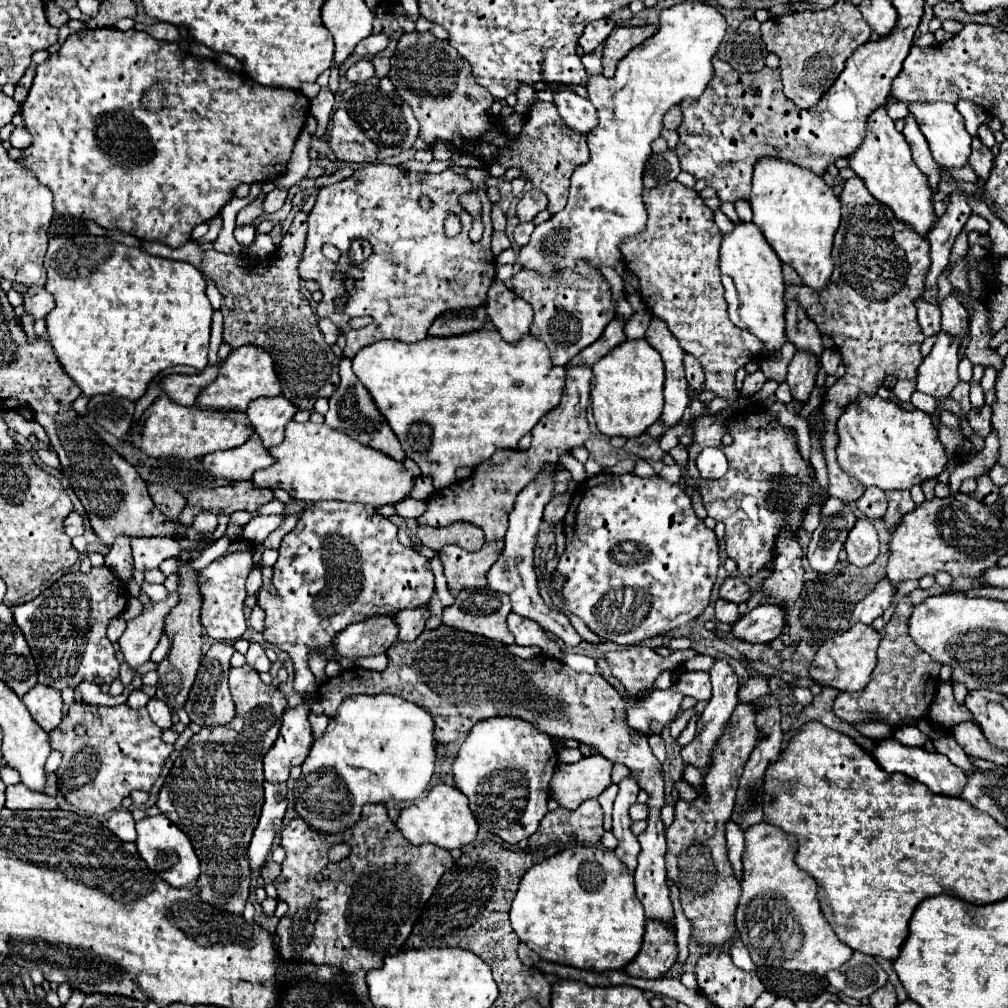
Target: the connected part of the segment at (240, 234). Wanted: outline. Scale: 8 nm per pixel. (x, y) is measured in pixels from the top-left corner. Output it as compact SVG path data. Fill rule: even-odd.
M253 225L237 227L237 229L235 229L235 239L237 239L237 243L239 243L243 249L247 249L247 247L253 243L253 239L255 239L255 227L253 227Z

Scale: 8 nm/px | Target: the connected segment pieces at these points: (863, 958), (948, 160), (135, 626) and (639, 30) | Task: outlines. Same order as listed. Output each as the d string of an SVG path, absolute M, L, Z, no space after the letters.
M855 951L853 957L839 969L829 971L827 981L851 999L863 999L887 983L887 973L875 957Z
M915 103L915 107L909 107L909 111L917 117L919 129L923 131L923 135L925 135L929 147L931 147L933 159L939 167L959 169L959 167L965 167L969 163L971 135L967 133L963 117L955 109L955 105L951 105L951 103L927 103L927 105Z
M173 592L167 601L147 603L139 617L127 621L127 629L119 639L119 649L125 657L125 663L133 671L151 659L151 651L157 647L159 635L163 631L163 619L178 602L179 595Z
M645 25L645 27L615 27L615 31L607 37L605 41L605 51L603 51L603 75L611 79L615 75L617 63L639 43L643 43L647 37L655 35L657 27L655 25Z

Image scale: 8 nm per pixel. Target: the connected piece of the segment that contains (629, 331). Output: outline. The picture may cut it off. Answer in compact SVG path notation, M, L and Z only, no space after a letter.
M649 310L635 313L626 323L624 332L628 340L643 338L652 320L653 314Z

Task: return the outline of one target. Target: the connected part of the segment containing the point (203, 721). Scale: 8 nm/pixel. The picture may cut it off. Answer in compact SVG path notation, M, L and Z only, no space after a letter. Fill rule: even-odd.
M217 641L211 645L211 649L205 653L201 667L197 671L197 679L193 683L193 689L189 693L189 699L185 703L185 711L191 717L193 723L207 727L207 725L227 725L235 719L235 703L231 699L229 687L227 687L227 671L229 671L229 659L235 653L233 645L227 641Z

